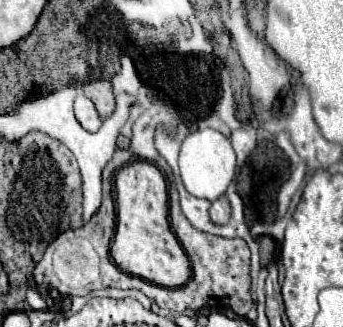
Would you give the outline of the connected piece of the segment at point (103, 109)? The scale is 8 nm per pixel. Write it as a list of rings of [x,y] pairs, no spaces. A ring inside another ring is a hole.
[[[89,81],[83,85],[83,91],[95,103],[95,109],[101,117],[109,117],[113,113],[115,99],[109,81]]]

